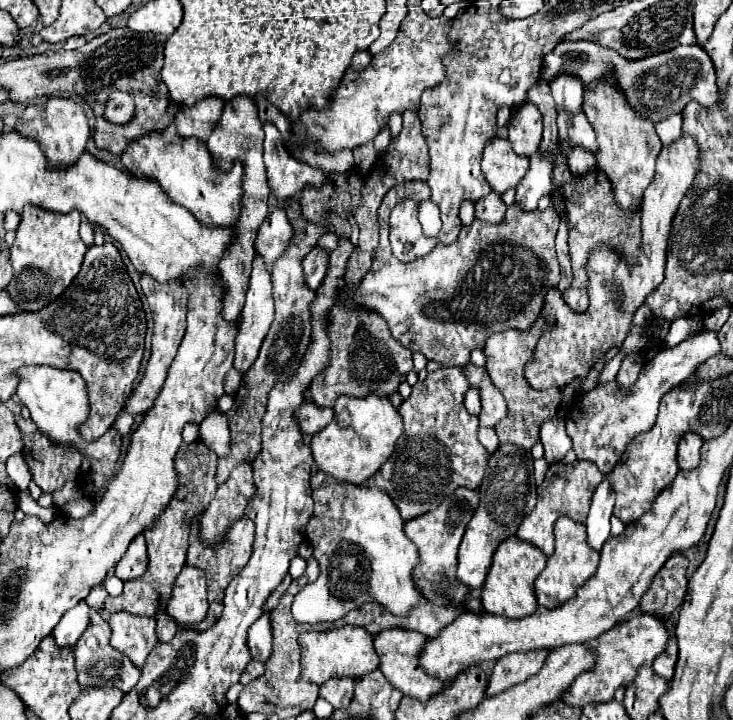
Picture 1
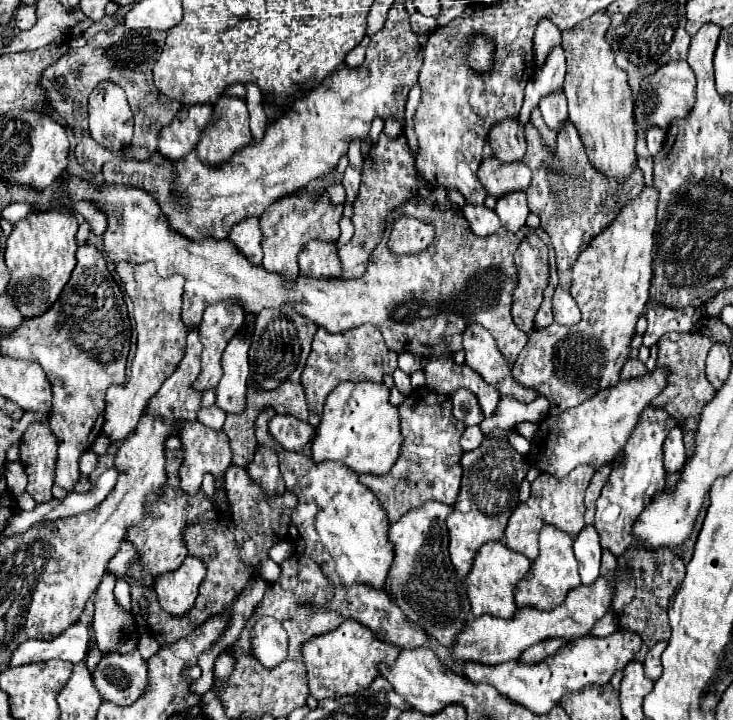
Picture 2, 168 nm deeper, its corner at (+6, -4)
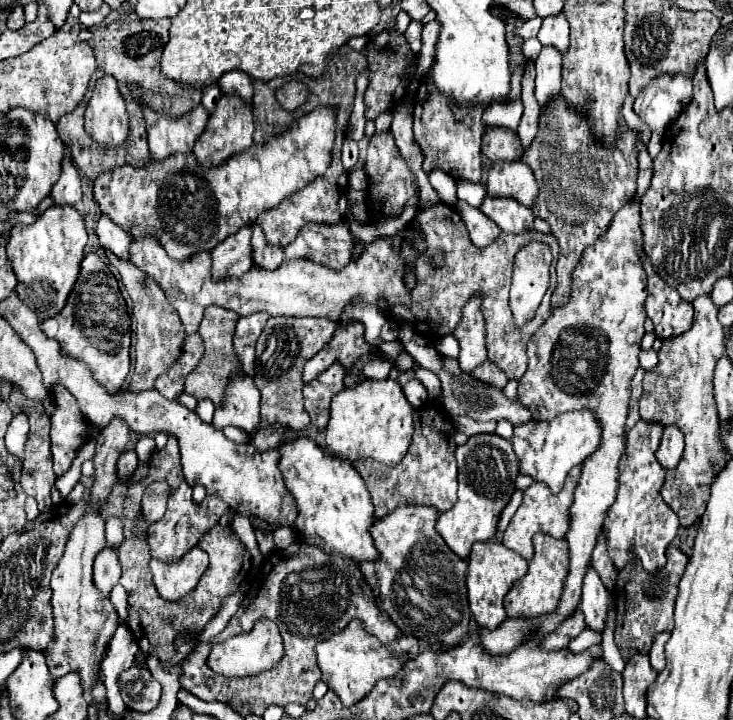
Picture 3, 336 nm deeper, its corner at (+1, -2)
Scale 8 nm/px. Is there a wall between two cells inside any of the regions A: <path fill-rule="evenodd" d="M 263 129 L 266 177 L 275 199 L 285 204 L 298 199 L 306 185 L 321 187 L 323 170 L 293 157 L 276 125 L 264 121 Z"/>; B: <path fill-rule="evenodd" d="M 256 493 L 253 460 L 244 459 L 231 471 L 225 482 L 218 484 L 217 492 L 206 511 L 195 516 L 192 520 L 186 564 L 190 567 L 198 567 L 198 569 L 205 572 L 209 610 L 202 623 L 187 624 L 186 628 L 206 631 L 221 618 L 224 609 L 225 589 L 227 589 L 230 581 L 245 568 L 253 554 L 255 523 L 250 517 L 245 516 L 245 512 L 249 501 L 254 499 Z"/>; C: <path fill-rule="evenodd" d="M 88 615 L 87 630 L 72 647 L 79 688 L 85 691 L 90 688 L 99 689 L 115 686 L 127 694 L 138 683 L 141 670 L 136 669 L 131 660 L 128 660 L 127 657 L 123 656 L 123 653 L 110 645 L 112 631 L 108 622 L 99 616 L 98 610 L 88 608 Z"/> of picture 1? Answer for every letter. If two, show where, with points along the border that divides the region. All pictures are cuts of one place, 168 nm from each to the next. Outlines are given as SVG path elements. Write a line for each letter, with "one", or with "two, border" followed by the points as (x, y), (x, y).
A: one
B: two, border (201, 514), (196, 538), (205, 547), (215, 547), (224, 541), (229, 529), (244, 515)
C: one

